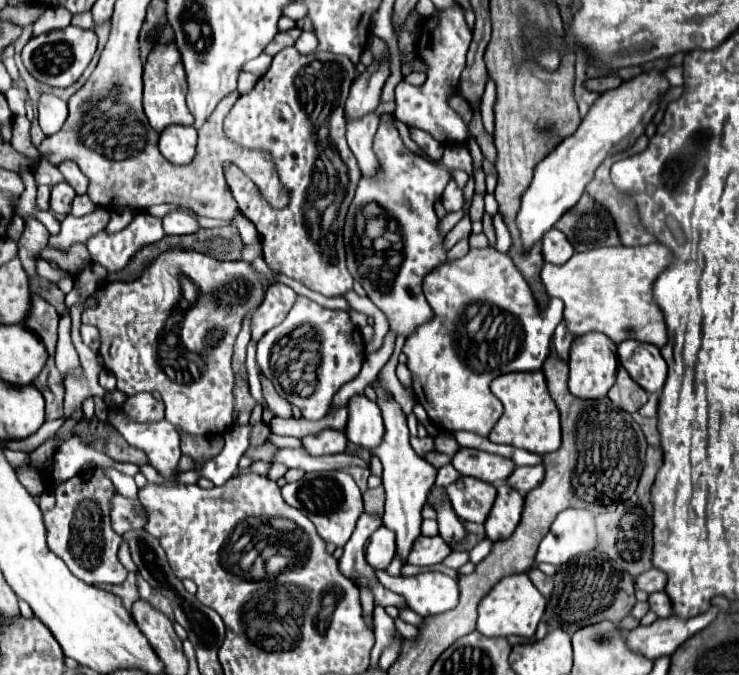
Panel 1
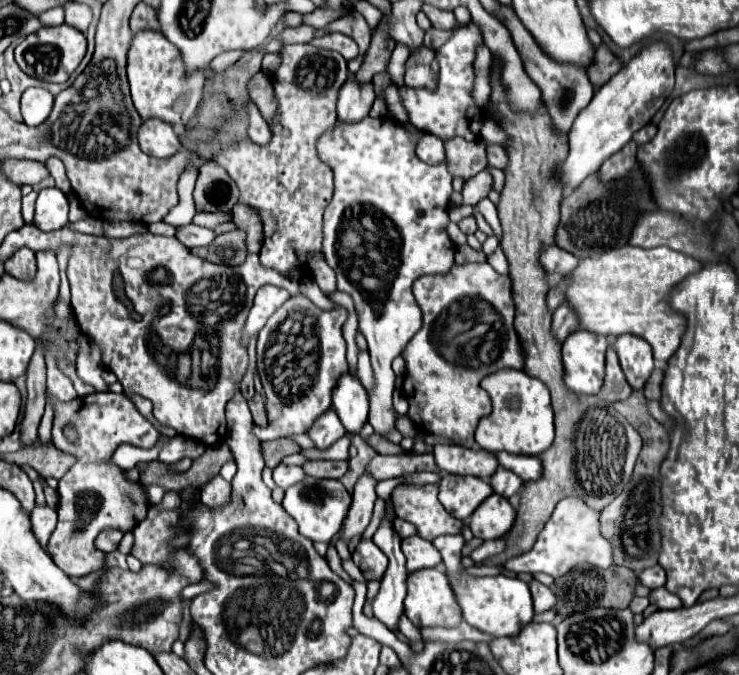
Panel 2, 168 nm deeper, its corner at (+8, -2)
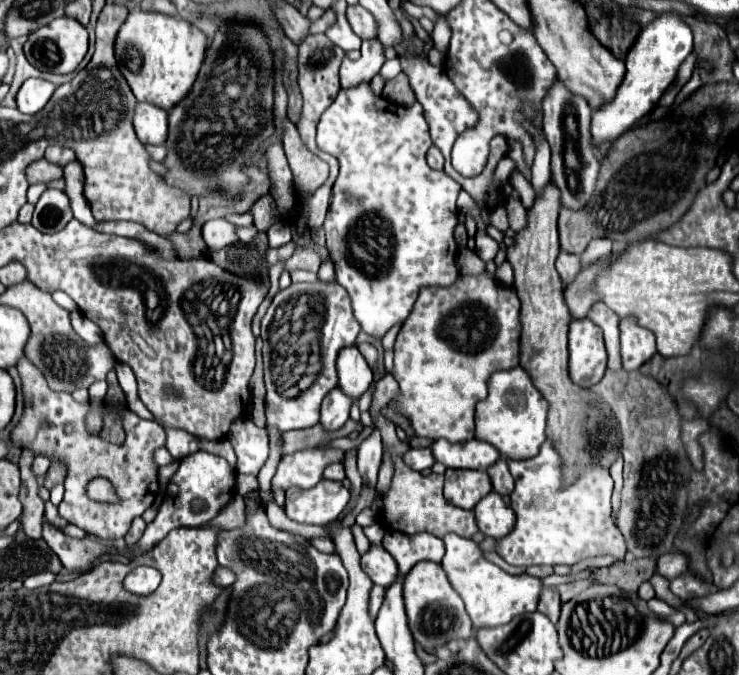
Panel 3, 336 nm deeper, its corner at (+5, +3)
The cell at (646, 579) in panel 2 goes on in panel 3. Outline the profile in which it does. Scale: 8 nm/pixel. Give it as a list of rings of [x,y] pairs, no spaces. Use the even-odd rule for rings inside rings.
[[[675,550],[663,554],[663,558],[657,558],[657,574],[661,574],[667,580],[681,576],[685,570],[687,570],[687,558]]]

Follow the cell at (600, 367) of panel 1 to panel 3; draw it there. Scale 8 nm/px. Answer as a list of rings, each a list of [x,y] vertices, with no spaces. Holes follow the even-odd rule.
[[[589,318],[571,320],[569,324],[569,374],[583,388],[595,386],[607,364],[603,332]]]

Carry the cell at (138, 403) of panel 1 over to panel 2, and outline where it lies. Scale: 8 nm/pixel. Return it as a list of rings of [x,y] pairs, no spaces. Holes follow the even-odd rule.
[[[46,393],[46,401],[54,407],[52,421],[52,443],[64,453],[76,457],[76,463],[58,483],[58,525],[48,543],[48,551],[52,553],[54,563],[70,577],[82,577],[92,571],[102,569],[104,553],[94,547],[94,539],[106,527],[120,529],[128,533],[144,519],[148,513],[148,497],[140,483],[130,481],[126,471],[118,465],[110,463],[112,453],[118,445],[128,443],[140,449],[150,449],[156,445],[160,433],[156,427],[144,419],[134,403],[126,395],[116,393],[92,393],[86,397],[76,397],[68,403],[58,403]],[[66,421],[74,421],[78,429],[78,443],[68,443],[62,427]]]

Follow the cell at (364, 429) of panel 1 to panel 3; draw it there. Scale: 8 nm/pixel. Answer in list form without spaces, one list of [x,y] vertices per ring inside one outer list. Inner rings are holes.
[[[357,346],[343,348],[337,358],[337,372],[339,372],[339,388],[359,404],[363,392],[367,392],[369,384],[373,382],[373,372],[367,366],[365,358],[357,350]]]

